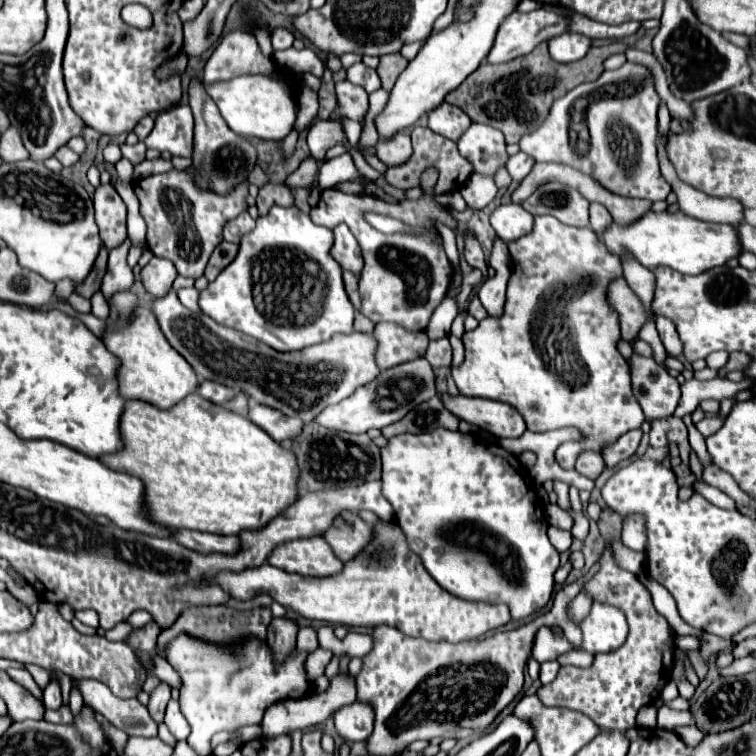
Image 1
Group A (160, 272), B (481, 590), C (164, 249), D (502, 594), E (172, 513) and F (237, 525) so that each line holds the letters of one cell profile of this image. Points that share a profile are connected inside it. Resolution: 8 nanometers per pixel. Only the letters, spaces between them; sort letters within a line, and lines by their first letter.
A
B D
C
E F

